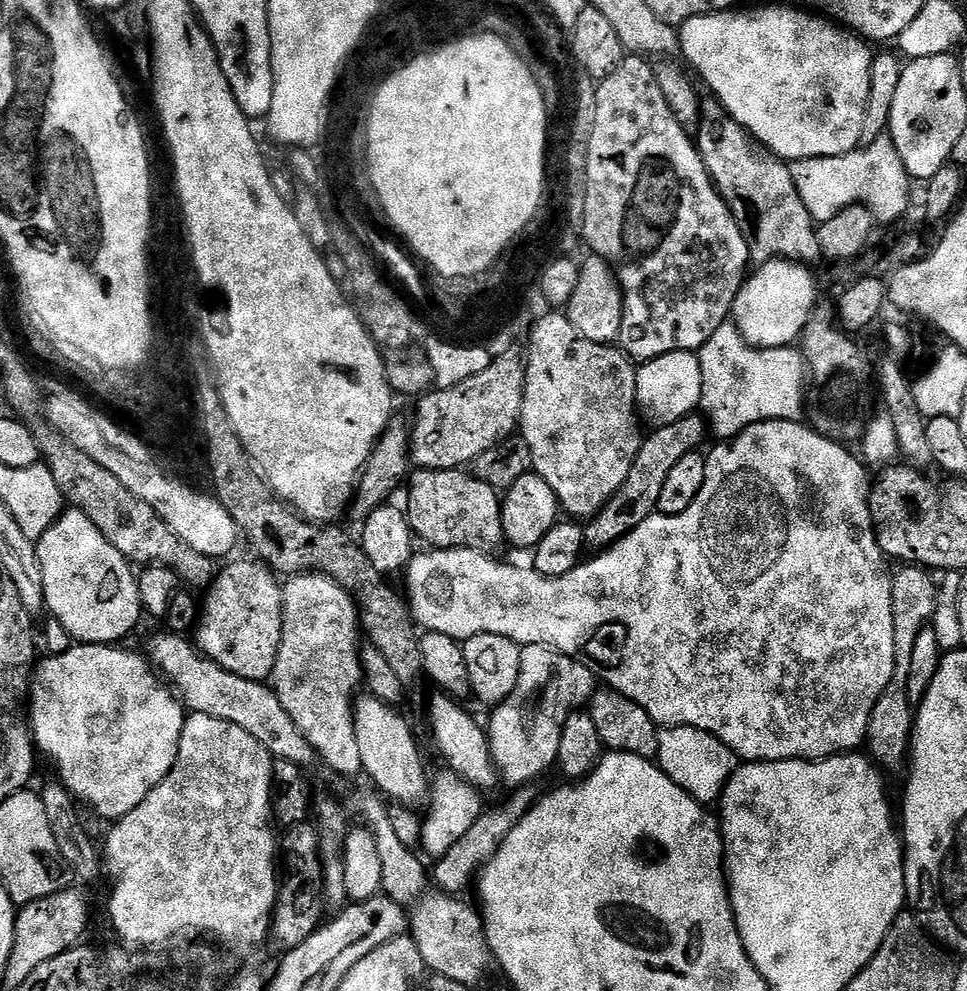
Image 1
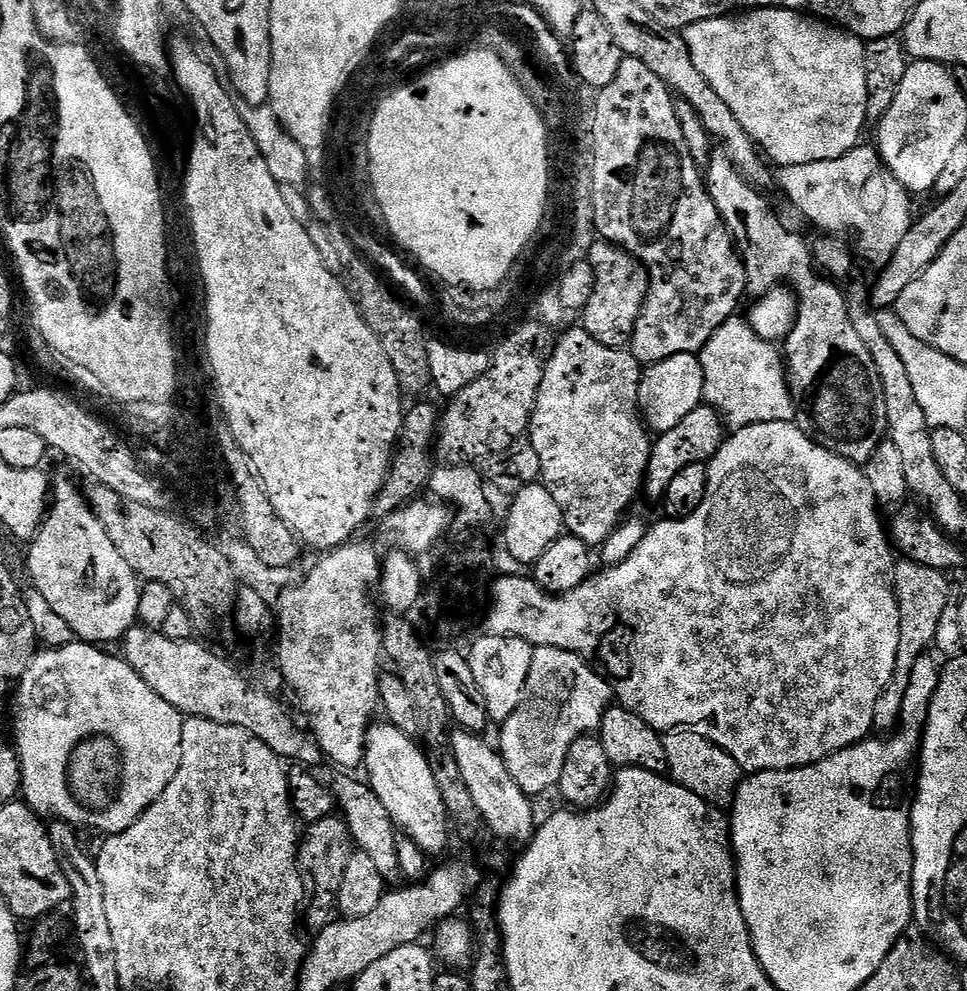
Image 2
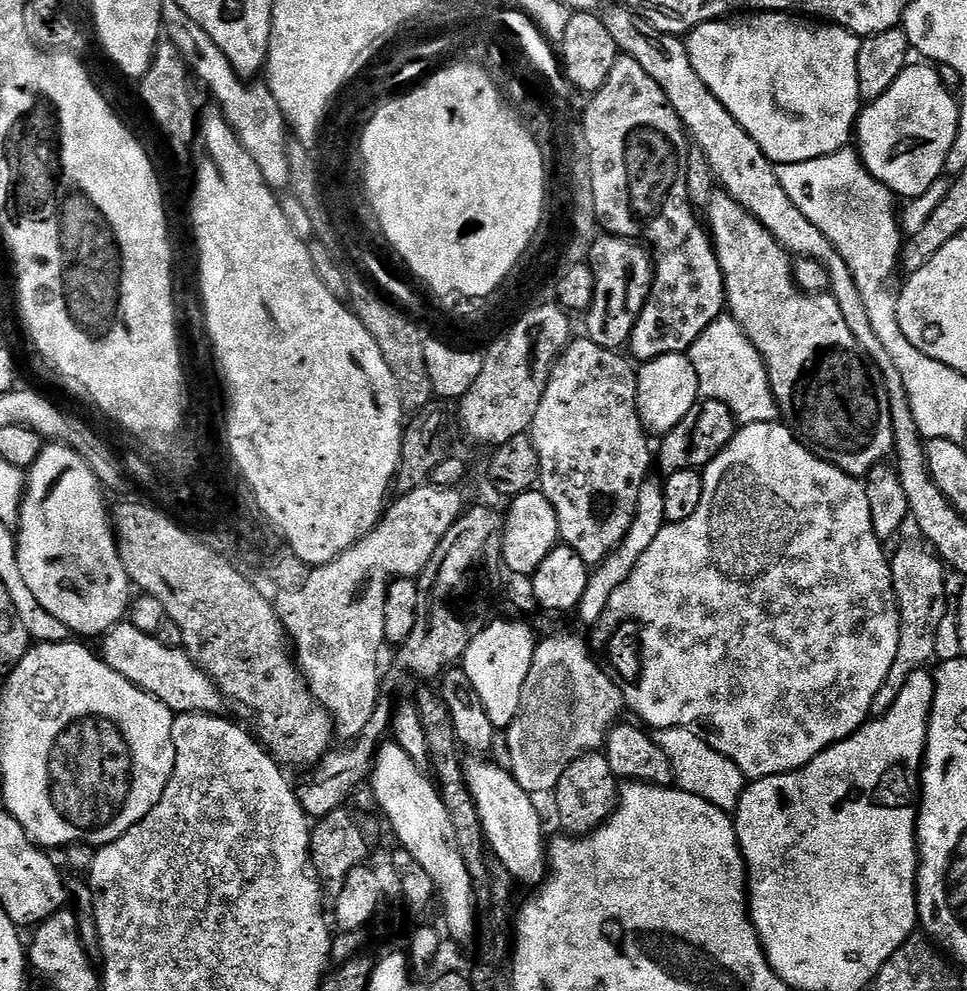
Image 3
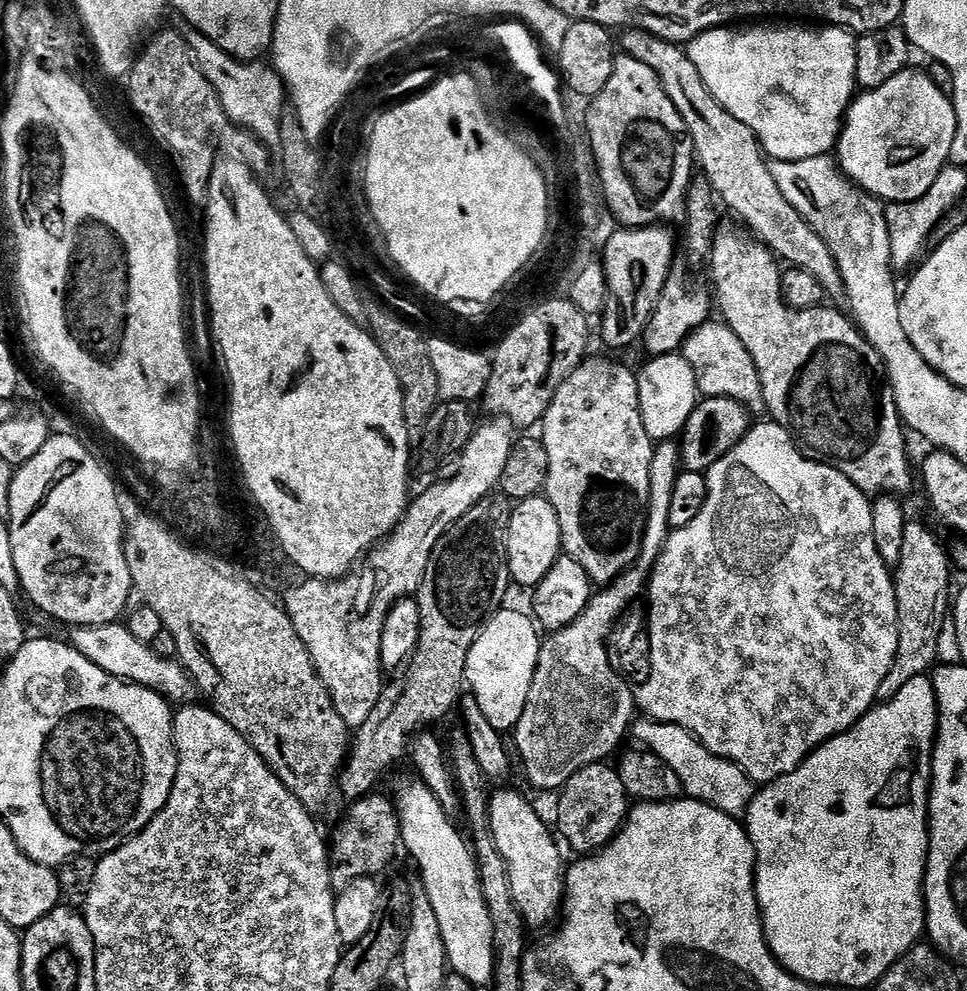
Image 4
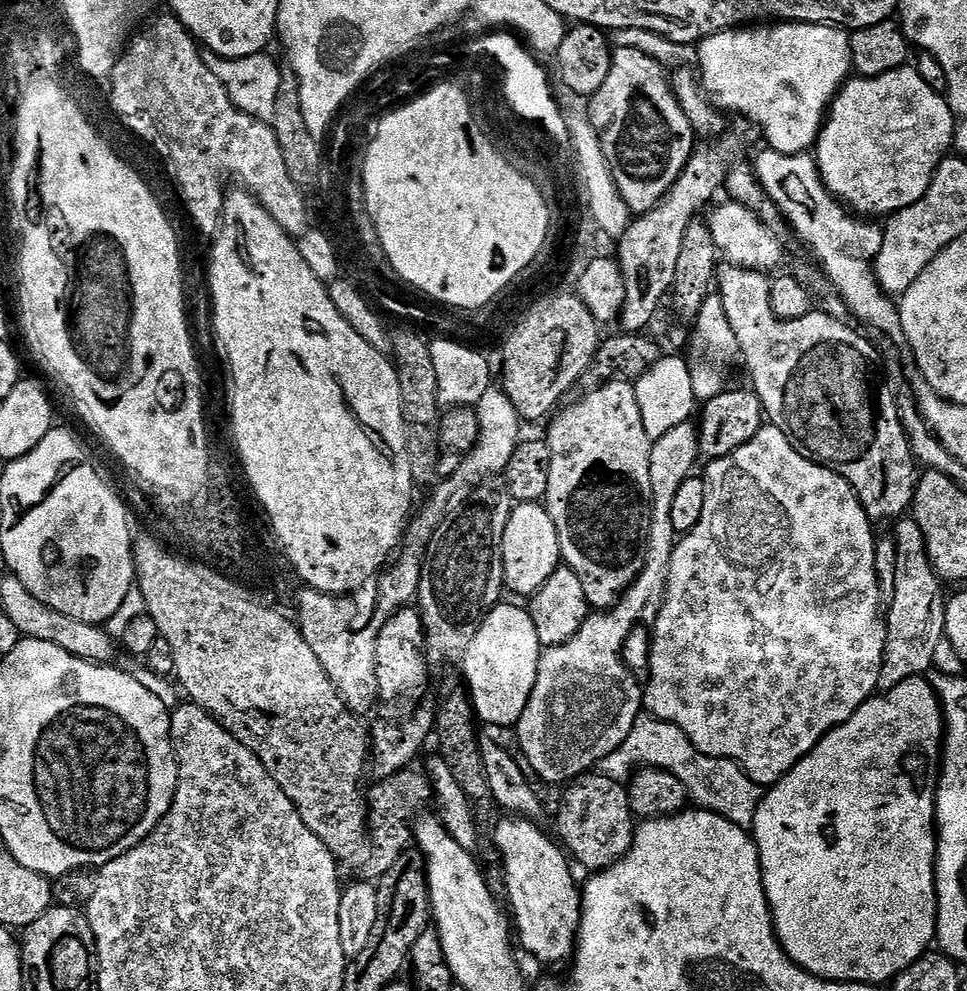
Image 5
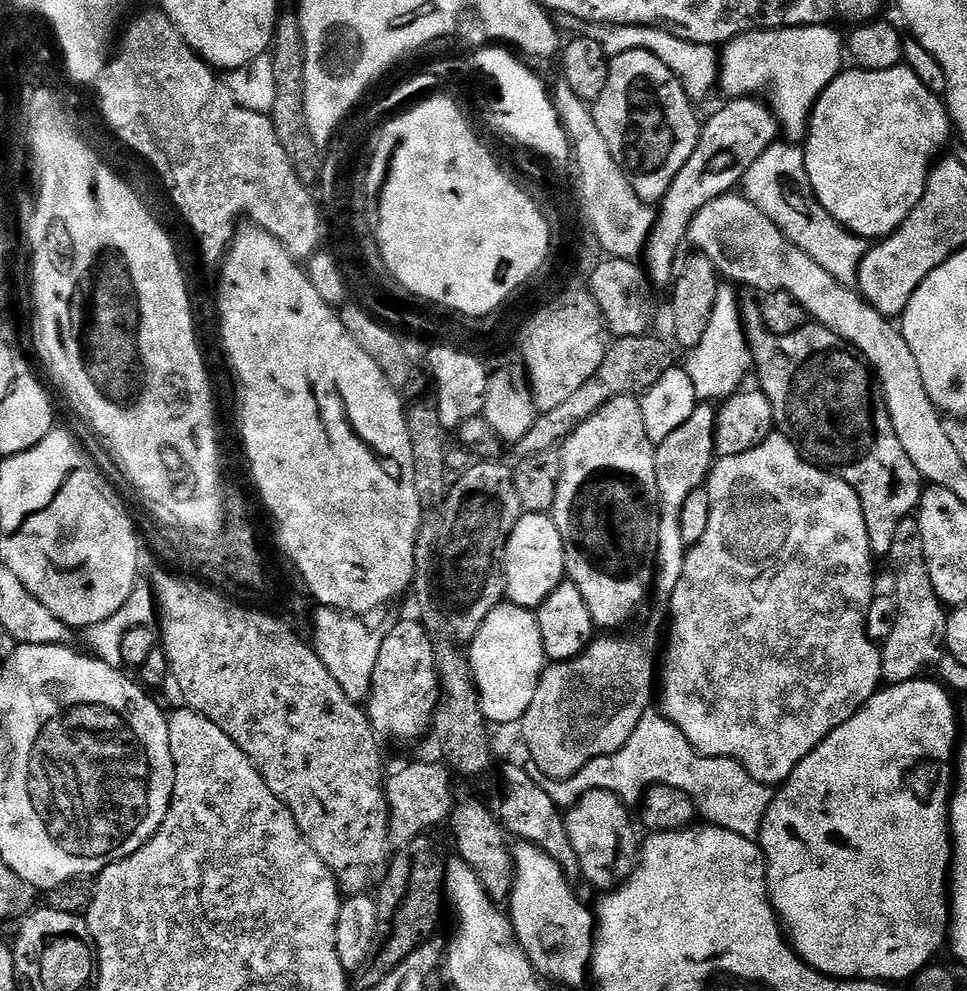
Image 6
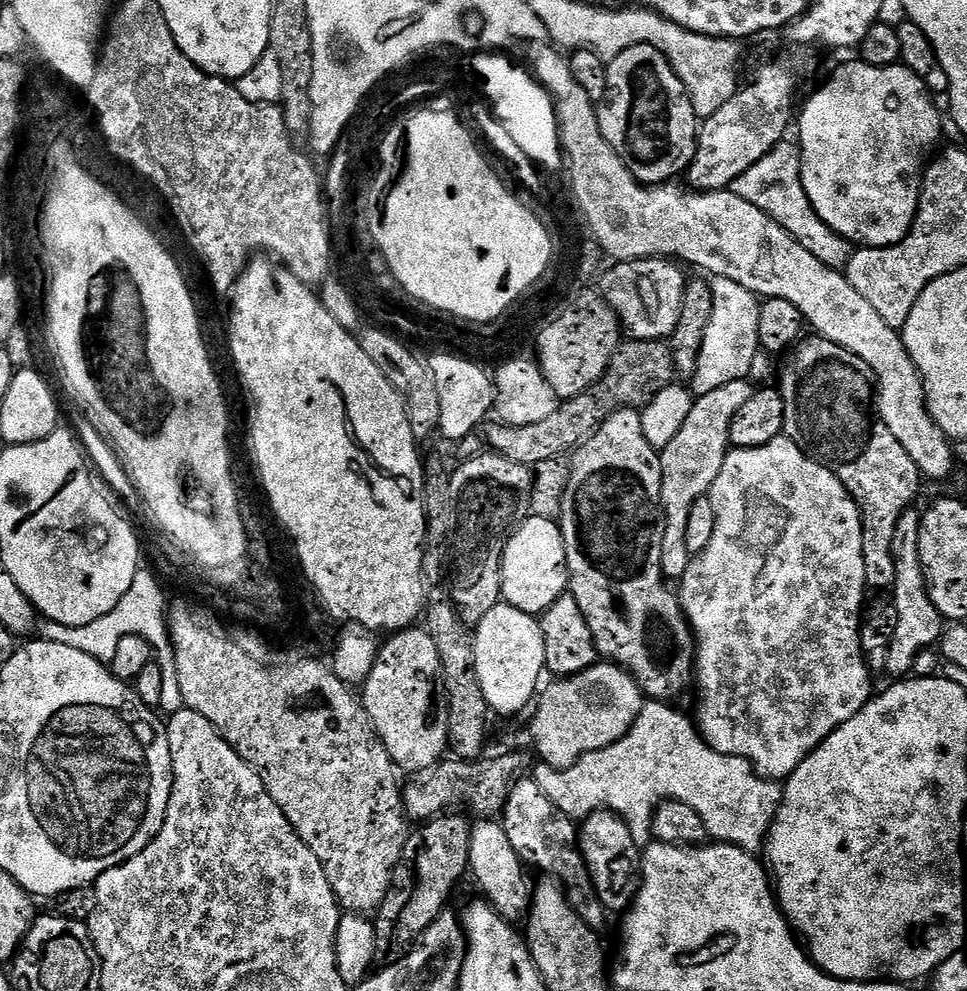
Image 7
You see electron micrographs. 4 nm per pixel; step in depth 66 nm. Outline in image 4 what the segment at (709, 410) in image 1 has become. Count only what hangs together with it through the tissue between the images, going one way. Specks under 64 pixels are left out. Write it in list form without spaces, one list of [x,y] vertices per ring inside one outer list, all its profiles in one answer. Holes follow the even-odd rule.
[[[709,320],[692,332],[684,341],[682,354],[695,372],[697,391],[703,397],[734,398],[754,414],[765,409],[757,367],[741,339],[722,320]]]

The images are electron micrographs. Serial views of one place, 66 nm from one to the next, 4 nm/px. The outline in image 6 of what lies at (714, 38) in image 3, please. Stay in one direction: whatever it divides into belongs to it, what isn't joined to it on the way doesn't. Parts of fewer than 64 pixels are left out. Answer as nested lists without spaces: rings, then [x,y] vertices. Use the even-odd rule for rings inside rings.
[[[808,24],[804,28],[762,28],[759,32],[747,32],[736,36],[723,45],[719,53],[719,91],[724,91],[725,97],[728,98],[752,98],[757,94],[764,94],[760,92],[768,88],[766,100],[780,123],[781,133],[789,141],[803,141],[808,134],[808,122],[812,119],[812,107],[815,106],[816,99],[836,81],[836,77],[840,75],[846,64],[845,37],[843,35],[840,37],[832,28],[835,27]]]

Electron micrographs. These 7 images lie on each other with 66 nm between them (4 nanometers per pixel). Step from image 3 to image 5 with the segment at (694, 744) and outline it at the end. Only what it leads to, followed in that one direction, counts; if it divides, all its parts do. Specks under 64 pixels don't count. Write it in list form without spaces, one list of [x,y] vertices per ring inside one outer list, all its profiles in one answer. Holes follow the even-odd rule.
[[[641,714],[634,722],[626,742],[622,742],[614,754],[602,758],[598,772],[601,776],[609,776],[611,780],[624,782],[636,772],[638,766],[660,768],[674,774],[686,786],[689,797],[700,803],[697,805],[703,811],[718,814],[739,828],[751,829],[754,814],[760,805],[761,785],[753,782],[733,760],[723,760],[699,752],[678,726],[657,720],[651,714]]]

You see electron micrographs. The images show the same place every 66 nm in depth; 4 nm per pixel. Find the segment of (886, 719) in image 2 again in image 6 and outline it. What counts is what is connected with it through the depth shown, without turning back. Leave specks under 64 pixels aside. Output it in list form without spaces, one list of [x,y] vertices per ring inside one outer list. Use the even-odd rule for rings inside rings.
[[[909,518],[898,526],[898,534],[894,534],[894,546],[890,557],[891,571],[896,573],[897,592],[896,600],[899,604],[897,624],[893,628],[888,640],[882,644],[882,670],[883,679],[888,684],[901,684],[910,682],[923,677],[928,667],[935,665],[942,655],[942,649],[945,647],[944,635],[948,625],[949,613],[945,605],[941,604],[938,594],[934,594],[934,582],[930,582],[930,574],[926,570],[926,558],[922,550],[922,534],[918,530],[915,519]]]

